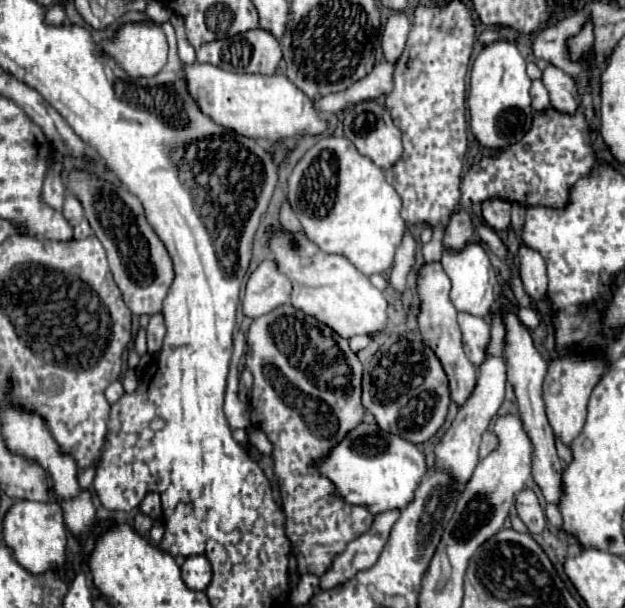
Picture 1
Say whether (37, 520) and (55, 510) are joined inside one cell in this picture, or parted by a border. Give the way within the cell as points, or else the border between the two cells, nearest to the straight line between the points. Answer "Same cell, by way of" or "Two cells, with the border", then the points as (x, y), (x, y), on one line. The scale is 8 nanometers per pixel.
Same cell, by way of (44, 511)

